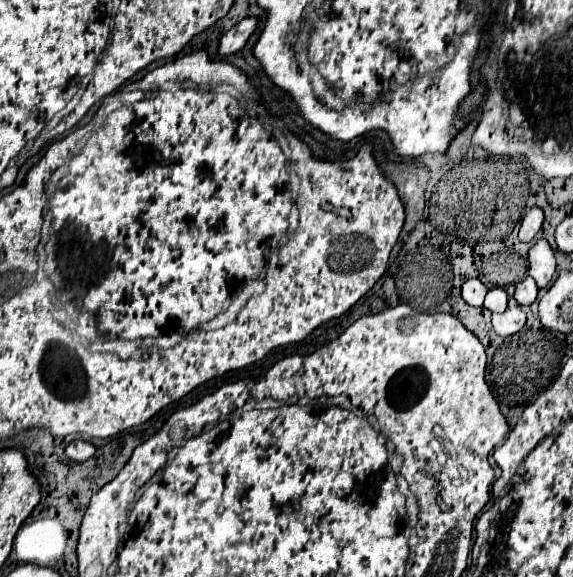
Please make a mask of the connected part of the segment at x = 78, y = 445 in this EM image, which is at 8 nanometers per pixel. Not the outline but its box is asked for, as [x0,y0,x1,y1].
[66,440,96,462]

